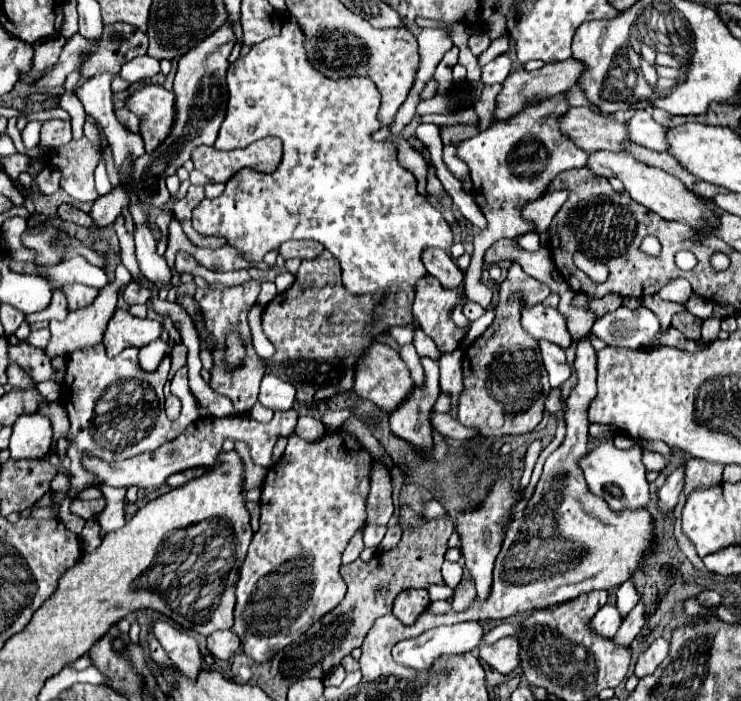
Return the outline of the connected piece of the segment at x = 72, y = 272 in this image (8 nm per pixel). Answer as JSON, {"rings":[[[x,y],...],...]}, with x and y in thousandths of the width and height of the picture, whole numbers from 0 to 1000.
{"rings":[[[99,365],[96,371],[88,371],[77,379],[50,379],[50,385],[55,385],[50,394],[61,397],[72,411],[88,408],[93,402],[109,402],[136,414],[136,408],[147,405],[139,382],[120,377],[112,365]]]}

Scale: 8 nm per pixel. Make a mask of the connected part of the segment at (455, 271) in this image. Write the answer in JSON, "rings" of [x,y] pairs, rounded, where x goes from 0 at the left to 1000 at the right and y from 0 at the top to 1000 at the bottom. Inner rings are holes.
{"rings":[[[576,357],[571,362],[574,368],[574,382],[582,394],[587,394],[598,411],[614,414],[625,402],[625,388],[617,382],[617,377],[606,368],[603,359],[598,357]]]}

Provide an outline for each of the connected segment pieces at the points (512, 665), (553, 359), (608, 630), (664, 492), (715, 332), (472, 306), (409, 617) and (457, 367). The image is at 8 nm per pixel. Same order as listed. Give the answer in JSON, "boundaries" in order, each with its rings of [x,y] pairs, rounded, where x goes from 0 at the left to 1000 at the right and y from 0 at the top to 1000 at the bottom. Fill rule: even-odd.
{"boundaries":[[[[682,910],[682,913],[671,913],[663,922],[652,922],[646,927],[646,936],[671,959],[690,961],[700,950],[700,930],[703,930],[703,919],[698,916],[698,910]]],[[[727,485],[727,499],[730,499],[735,528],[741,534],[744,551],[749,551],[749,553],[757,551],[771,534],[765,514],[762,514],[762,499],[754,494],[746,494],[746,488],[735,488],[735,485]]],[[[814,864],[803,876],[803,882],[798,882],[795,899],[806,902],[806,907],[811,907],[811,910],[827,910],[835,890],[838,890],[838,879],[835,879],[833,867],[830,864]]],[[[924,662],[914,665],[897,685],[897,690],[889,699],[889,722],[895,730],[903,730],[911,725],[916,705],[924,696]]],[[[968,445],[960,454],[949,456],[949,465],[946,465],[946,482],[949,482],[949,488],[960,488],[960,485],[965,485],[970,479],[970,471],[973,471],[970,462],[973,462],[973,451]]],[[[630,428],[628,439],[625,439],[625,448],[628,448],[628,454],[630,454],[633,459],[641,459],[644,454],[649,454],[649,451],[655,448],[655,442],[652,442],[646,434],[641,434],[641,431]]],[[[547,842],[533,853],[533,864],[530,864],[530,879],[538,882],[541,887],[547,887],[549,893],[555,893],[565,876],[571,876],[579,864],[582,853],[576,842]]],[[[622,494],[606,505],[595,505],[592,511],[592,525],[595,525],[595,556],[611,562],[611,585],[609,593],[617,591],[617,568],[625,553],[625,534],[622,534],[622,514],[625,514],[625,499]]]]}

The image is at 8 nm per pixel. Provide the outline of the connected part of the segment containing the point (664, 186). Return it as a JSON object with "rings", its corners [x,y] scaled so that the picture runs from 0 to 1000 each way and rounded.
{"rings":[[[819,214],[800,217],[800,220],[792,220],[792,240],[798,243],[798,248],[806,248],[808,254],[835,254],[857,288],[868,291],[873,300],[889,305],[897,314],[916,314],[927,322],[946,322],[949,314],[957,314],[962,320],[962,305],[954,297],[949,297],[943,282],[935,274],[930,274],[922,265],[922,260],[897,248],[889,240],[865,234],[852,220],[827,220]]]}

